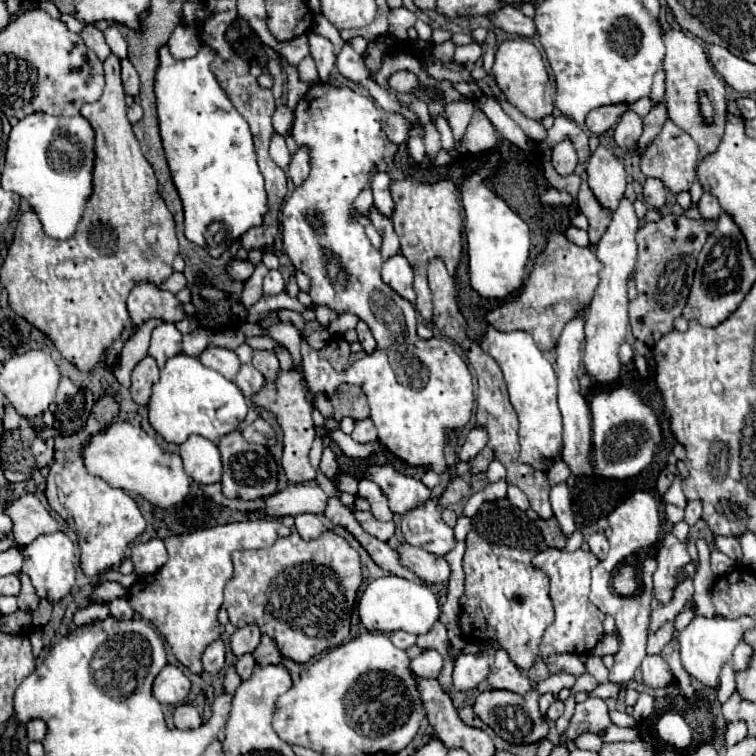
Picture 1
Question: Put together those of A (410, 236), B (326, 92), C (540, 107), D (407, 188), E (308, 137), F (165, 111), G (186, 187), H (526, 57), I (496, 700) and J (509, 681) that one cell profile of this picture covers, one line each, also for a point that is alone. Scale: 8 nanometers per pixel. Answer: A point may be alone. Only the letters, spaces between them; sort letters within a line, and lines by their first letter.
A D
B E
C H
F G
I
J

